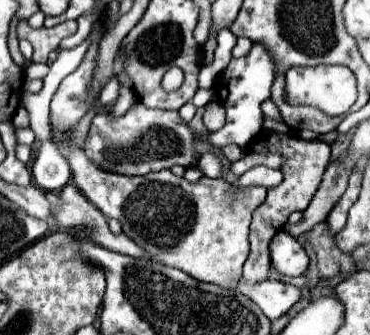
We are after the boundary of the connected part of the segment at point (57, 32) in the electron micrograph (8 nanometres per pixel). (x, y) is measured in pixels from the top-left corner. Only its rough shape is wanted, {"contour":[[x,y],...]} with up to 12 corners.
{"contour":[[27,21],[17,35],[35,49],[33,63],[47,63],[61,39],[77,31],[77,21],[33,29]]}

